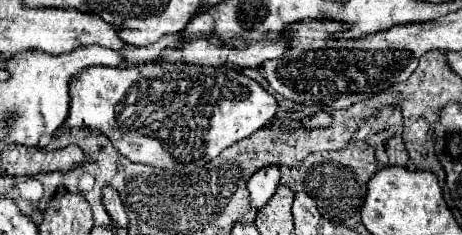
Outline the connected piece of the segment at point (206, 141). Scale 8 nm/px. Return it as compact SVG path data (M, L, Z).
M141 63L141 67L129 65L129 67L117 67L117 69L113 69L113 67L89 67L89 69L83 69L77 77L71 79L69 97L71 97L69 113L67 113L65 123L63 123L65 129L81 127L81 129L91 129L91 131L101 131L103 135L109 137L113 147L123 157L127 157L129 161L143 163L143 165L153 165L153 167L159 167L159 169L177 169L177 171L183 171L183 173L189 173L189 171L195 171L195 169L207 165L223 149L231 147L233 143L237 143L237 141L241 141L241 139L245 139L249 135L253 135L255 131L265 127L277 115L277 99L271 93L267 93L257 81L245 77L241 71L235 71L233 67L227 67L227 65L225 67L203 67L203 65L185 65L185 63L161 63L161 65Z

